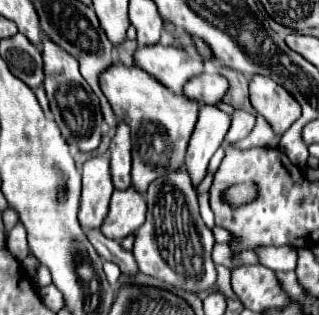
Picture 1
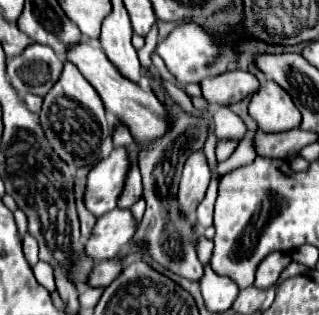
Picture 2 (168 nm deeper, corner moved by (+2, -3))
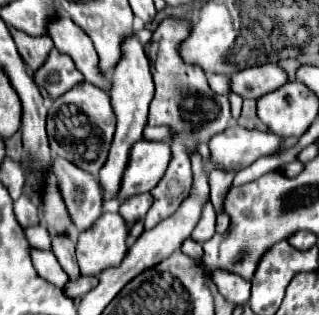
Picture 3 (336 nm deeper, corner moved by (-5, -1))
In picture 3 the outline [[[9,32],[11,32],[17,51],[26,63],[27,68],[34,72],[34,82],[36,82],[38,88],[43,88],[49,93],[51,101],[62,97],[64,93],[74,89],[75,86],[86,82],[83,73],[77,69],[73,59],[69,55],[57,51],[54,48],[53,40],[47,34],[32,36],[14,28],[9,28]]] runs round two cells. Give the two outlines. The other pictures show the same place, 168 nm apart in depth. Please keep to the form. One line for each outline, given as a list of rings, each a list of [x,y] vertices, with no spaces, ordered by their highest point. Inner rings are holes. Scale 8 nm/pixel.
[[[9,28],[9,32],[11,32],[17,51],[26,63],[27,68],[33,72],[38,72],[54,48],[53,40],[47,34],[32,36],[14,28]]]
[[[53,48],[42,68],[34,72],[34,82],[38,88],[45,89],[54,101],[75,86],[85,83],[86,79],[69,55]]]

